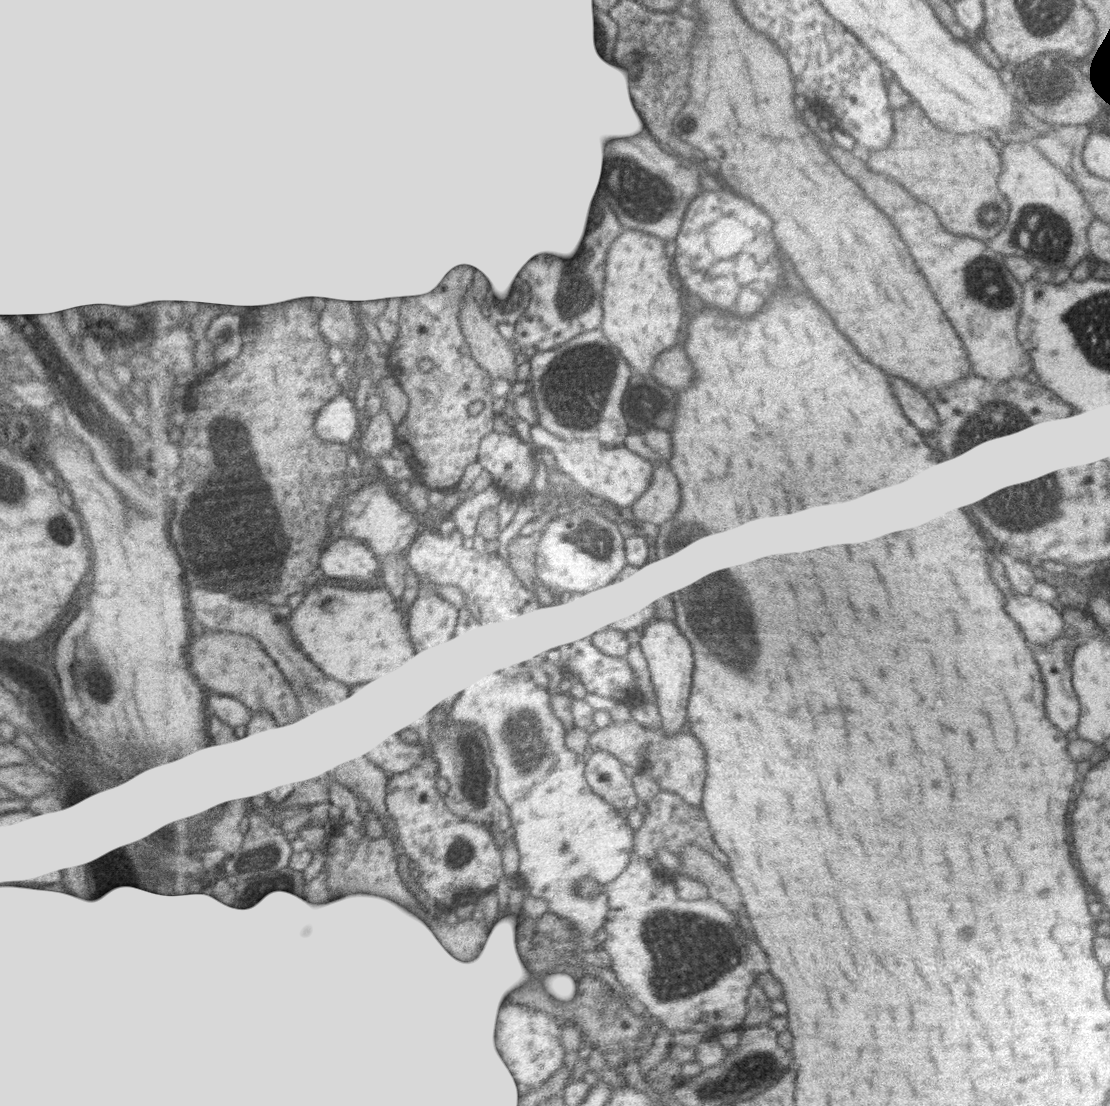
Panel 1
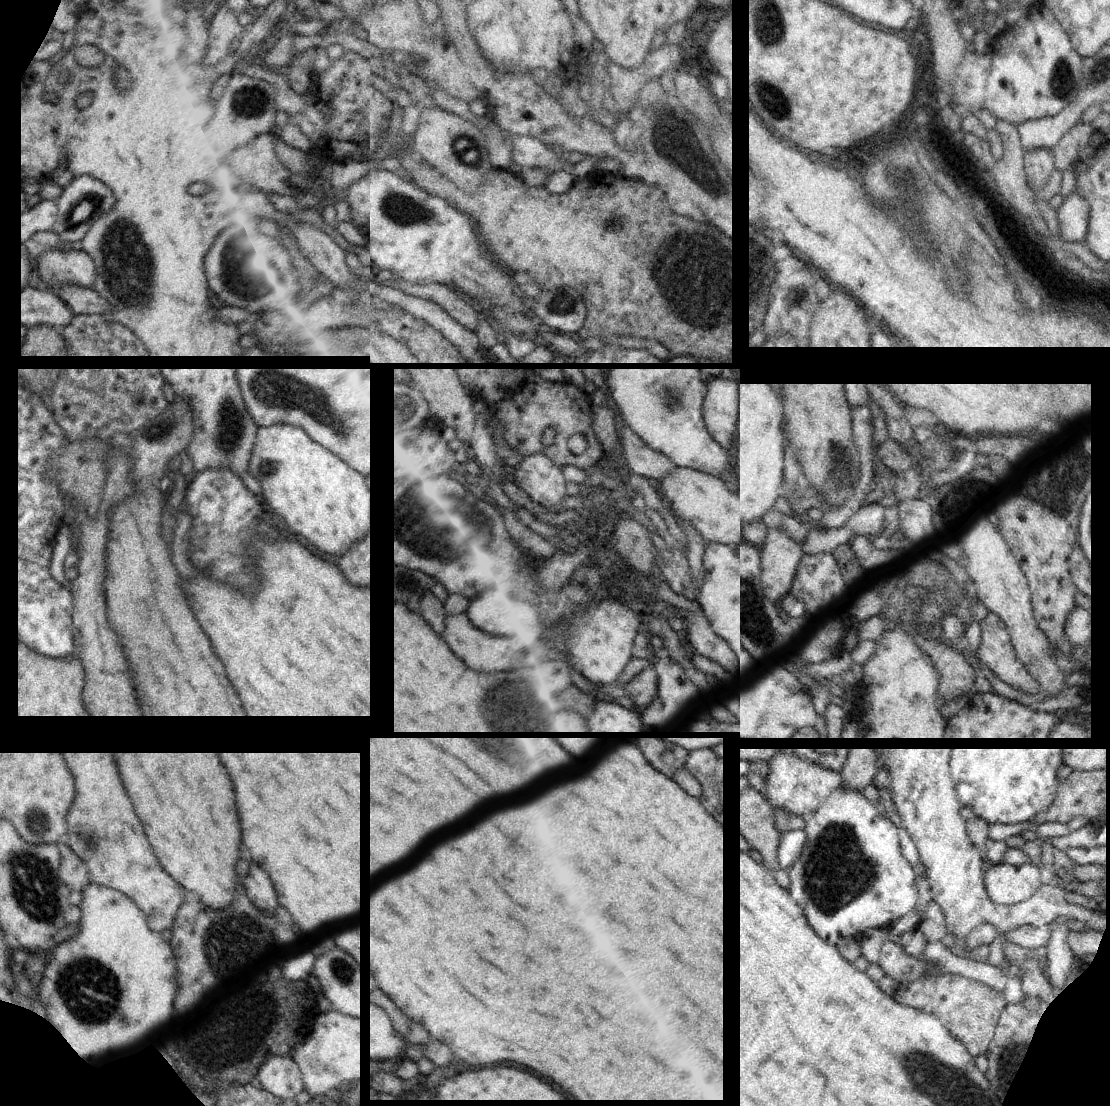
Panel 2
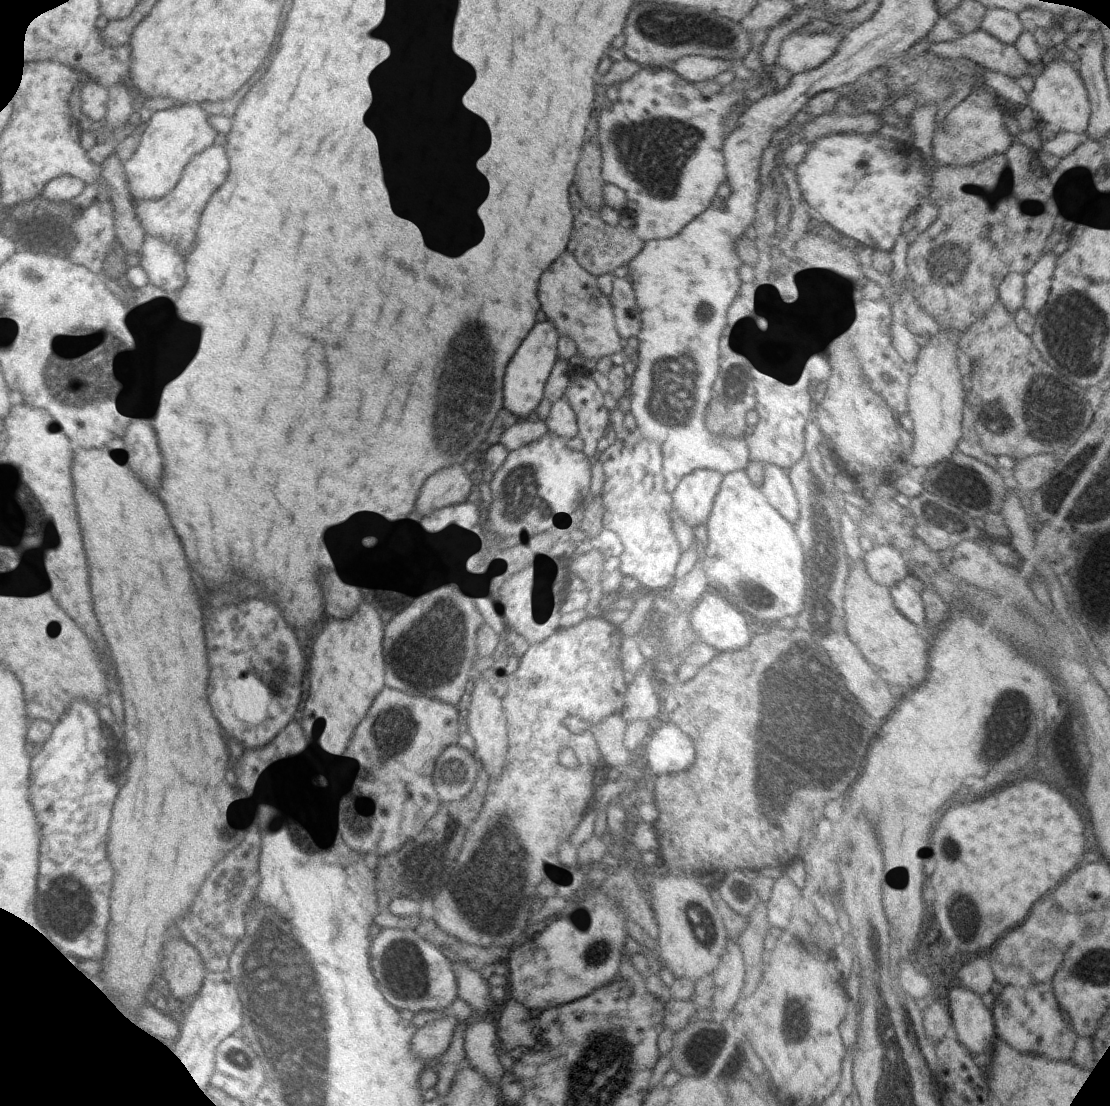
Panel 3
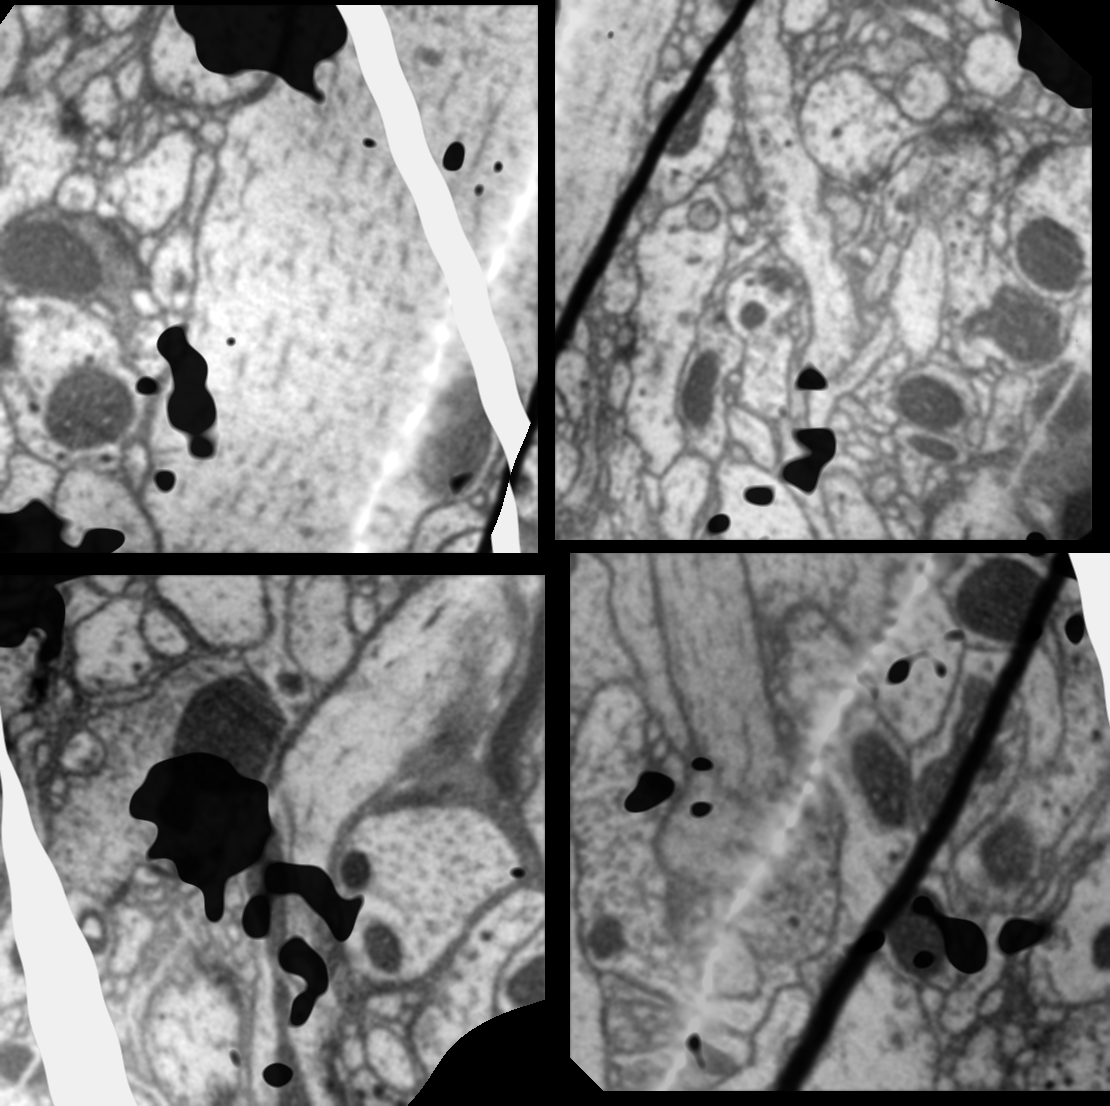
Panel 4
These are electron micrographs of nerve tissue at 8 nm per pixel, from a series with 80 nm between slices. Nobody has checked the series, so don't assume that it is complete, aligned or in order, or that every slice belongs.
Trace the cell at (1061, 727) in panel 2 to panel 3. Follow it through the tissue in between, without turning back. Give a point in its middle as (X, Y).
(972, 131)

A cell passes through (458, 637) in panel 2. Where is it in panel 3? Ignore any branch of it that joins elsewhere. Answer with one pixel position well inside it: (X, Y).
(448, 485)

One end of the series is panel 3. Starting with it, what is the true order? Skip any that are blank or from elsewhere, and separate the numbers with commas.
3, 1, 4, 2

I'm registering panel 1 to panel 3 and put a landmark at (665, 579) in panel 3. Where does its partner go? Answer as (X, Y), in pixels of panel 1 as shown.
(415, 549)

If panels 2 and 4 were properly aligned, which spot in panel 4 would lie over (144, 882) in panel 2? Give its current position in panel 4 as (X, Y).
(29, 495)

